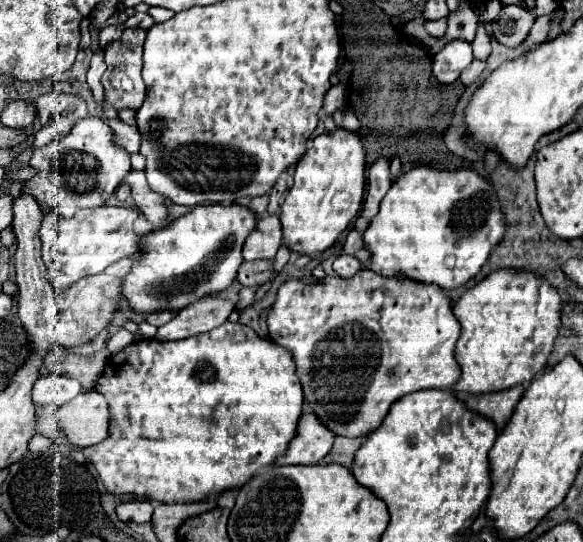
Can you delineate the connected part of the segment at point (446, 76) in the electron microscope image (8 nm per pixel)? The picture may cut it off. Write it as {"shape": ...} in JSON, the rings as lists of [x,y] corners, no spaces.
{"shape":[[[453,40],[433,56],[435,78],[439,82],[451,84],[451,82],[455,82],[459,78],[461,70],[467,68],[471,62],[473,62],[471,44],[463,42],[463,40]]]}

